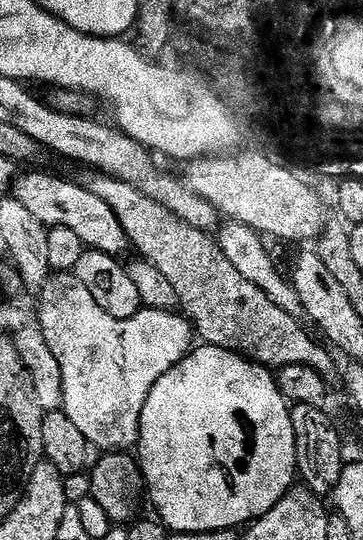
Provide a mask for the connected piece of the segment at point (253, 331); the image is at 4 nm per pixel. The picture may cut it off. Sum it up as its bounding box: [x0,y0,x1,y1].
[78,171,334,375]

